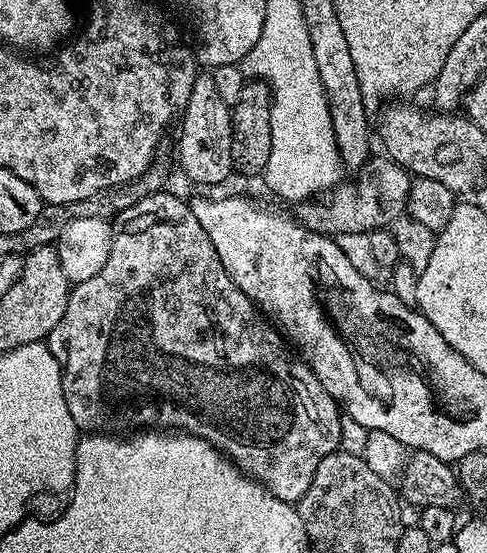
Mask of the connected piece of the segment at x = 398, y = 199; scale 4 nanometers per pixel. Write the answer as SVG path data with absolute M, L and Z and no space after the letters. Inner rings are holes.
M371 157L356 172L358 188L338 185L329 192L327 203L306 201L296 211L303 227L319 233L340 235L361 235L385 228L387 225L407 214L412 176L401 163L389 157Z

